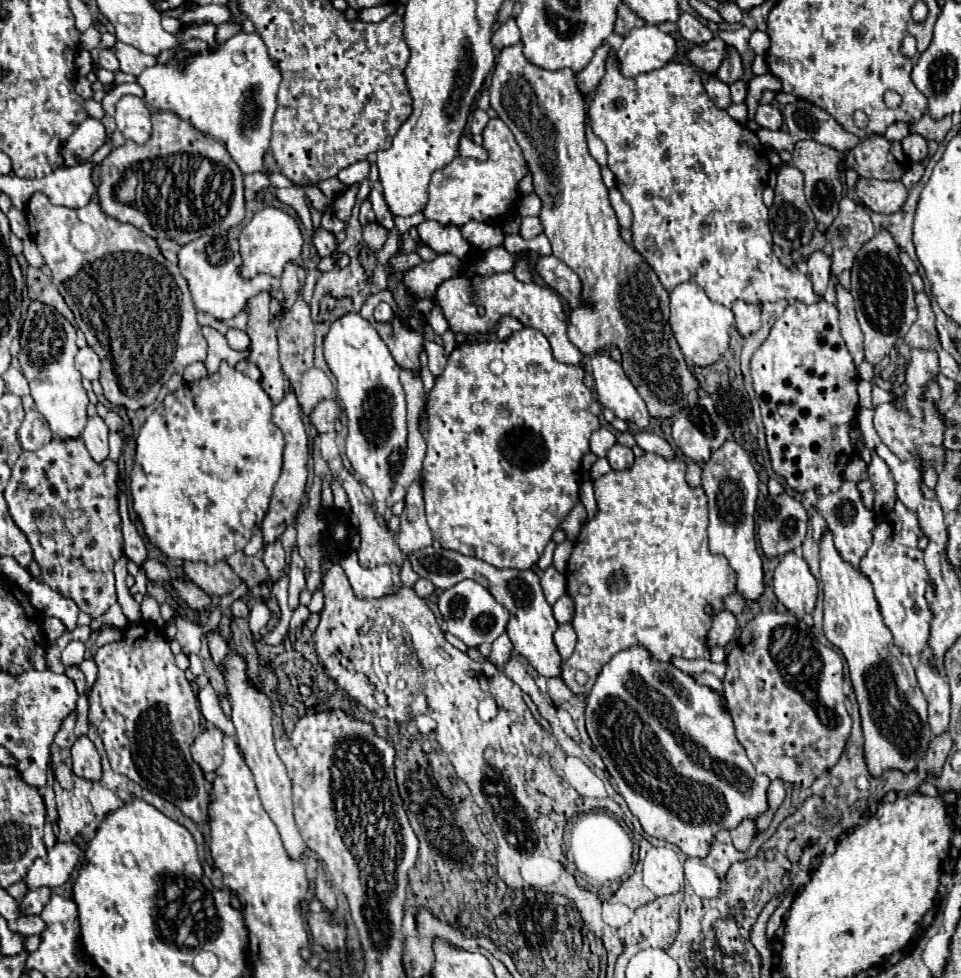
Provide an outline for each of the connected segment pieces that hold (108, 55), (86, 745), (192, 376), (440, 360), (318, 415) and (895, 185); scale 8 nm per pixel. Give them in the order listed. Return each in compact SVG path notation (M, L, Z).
M102 48L102 50L100 50L98 64L100 64L100 68L106 68L106 70L110 70L110 72L118 72L118 58L116 58L114 52L108 50L108 48Z
M80 736L72 746L72 772L80 778L86 778L90 782L98 782L102 778L102 766L100 756L94 748L94 744L88 740L88 736Z
M194 362L184 370L184 380L186 382L194 382L194 380L200 380L204 376L206 376L206 366L202 362Z
M424 342L424 350L428 352L428 368L432 372L434 378L438 378L444 372L446 366L446 356L444 356L444 348L440 344L434 342Z
M322 400L322 404L318 404L312 414L310 414L310 422L314 424L314 428L318 432L332 432L336 420L340 418L340 406L336 404L336 400Z
M860 178L856 182L856 196L872 212L894 214L904 206L908 198L908 188L900 180L862 180Z

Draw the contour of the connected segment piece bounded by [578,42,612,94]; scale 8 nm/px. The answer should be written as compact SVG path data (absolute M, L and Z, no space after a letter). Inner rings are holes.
M610 42L602 44L602 48L598 48L598 52L590 60L590 64L582 72L578 72L578 86L584 94L594 90L598 86L598 82L602 80L602 76L606 72L606 60L608 60L610 52L612 52L612 44Z

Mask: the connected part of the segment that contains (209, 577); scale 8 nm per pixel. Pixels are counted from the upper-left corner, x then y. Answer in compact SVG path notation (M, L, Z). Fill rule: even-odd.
M184 562L184 574L210 596L226 596L242 584L226 562L216 562L214 566L206 562Z

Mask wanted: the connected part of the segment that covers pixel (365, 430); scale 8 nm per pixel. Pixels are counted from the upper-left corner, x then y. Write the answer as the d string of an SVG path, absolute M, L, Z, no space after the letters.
M356 312L334 320L324 340L324 358L338 382L338 398L348 416L346 454L354 470L364 476L374 500L384 502L394 484L386 458L406 446L406 398L398 380L400 368L376 328Z

